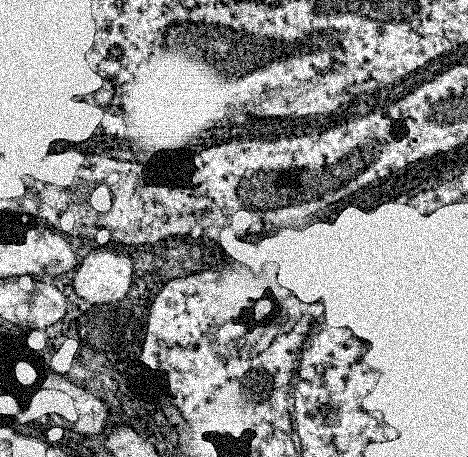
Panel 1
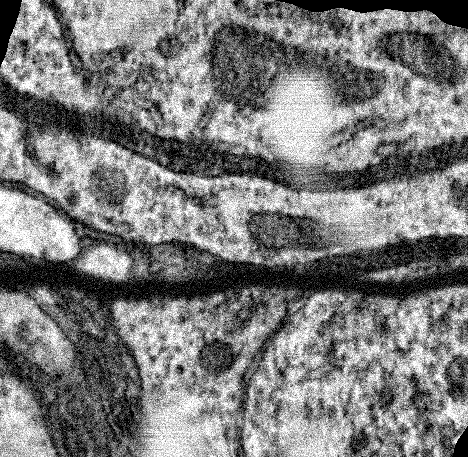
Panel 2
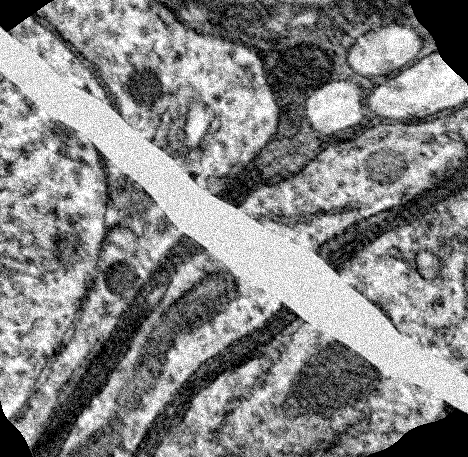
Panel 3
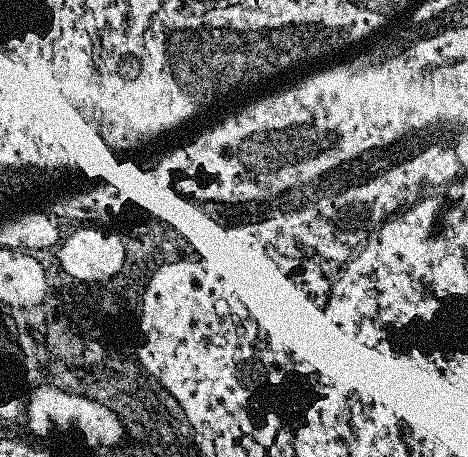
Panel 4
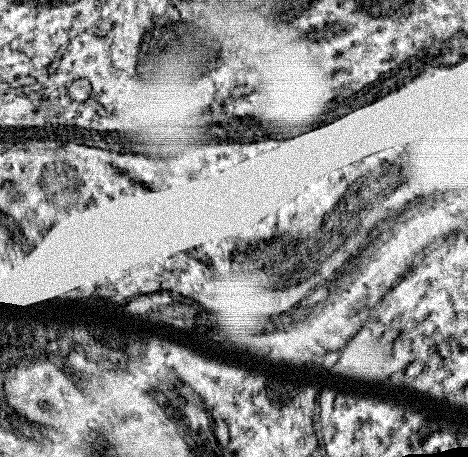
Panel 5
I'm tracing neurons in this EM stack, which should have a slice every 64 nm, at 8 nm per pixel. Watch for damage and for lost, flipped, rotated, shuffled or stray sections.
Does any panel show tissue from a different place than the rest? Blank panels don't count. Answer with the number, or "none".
none

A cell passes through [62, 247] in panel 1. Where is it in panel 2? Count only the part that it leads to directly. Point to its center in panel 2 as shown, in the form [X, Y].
[18, 223]

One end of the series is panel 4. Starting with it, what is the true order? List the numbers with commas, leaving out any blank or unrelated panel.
4, 2, 1, 3, 5

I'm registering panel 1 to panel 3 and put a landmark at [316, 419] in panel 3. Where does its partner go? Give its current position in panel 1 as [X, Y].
[239, 31]

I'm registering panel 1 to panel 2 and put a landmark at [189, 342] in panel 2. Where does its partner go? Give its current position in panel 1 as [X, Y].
[227, 376]

